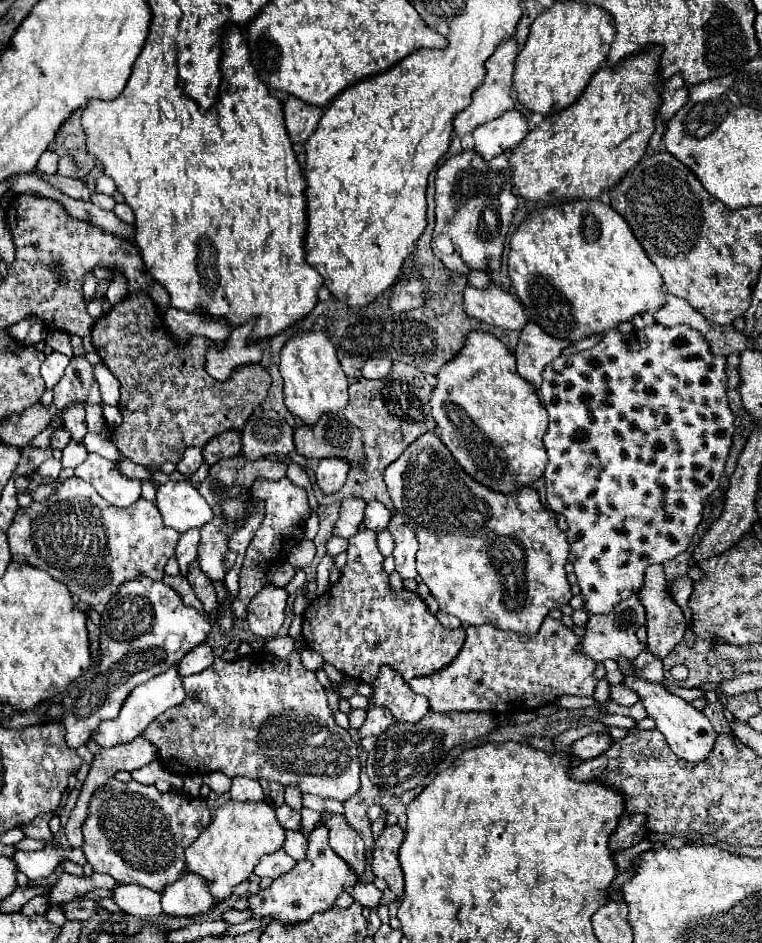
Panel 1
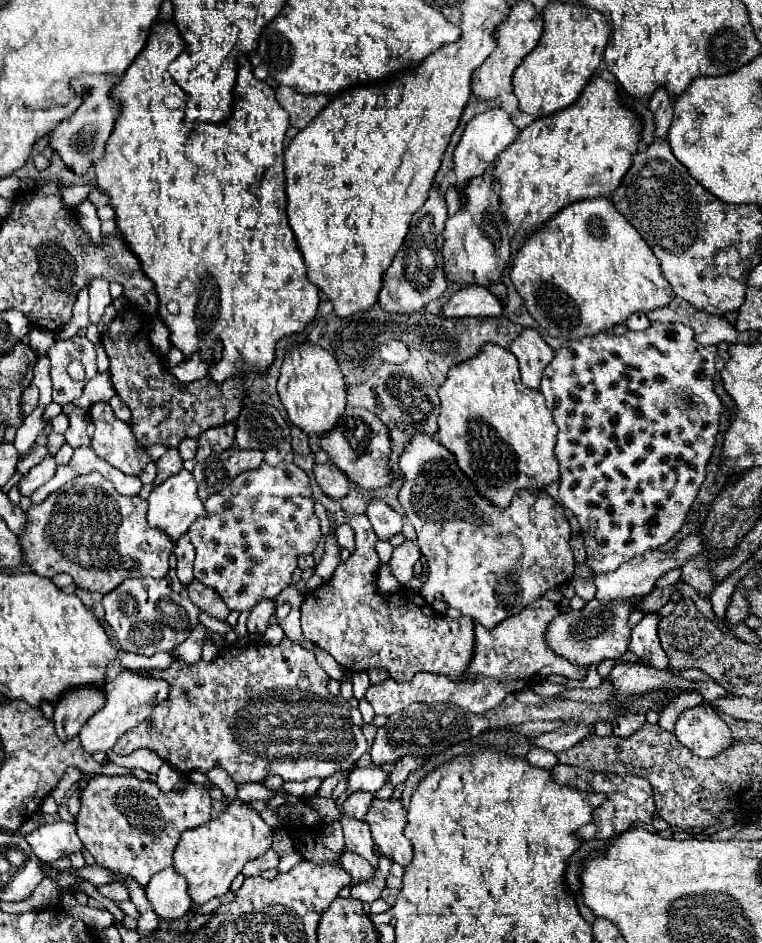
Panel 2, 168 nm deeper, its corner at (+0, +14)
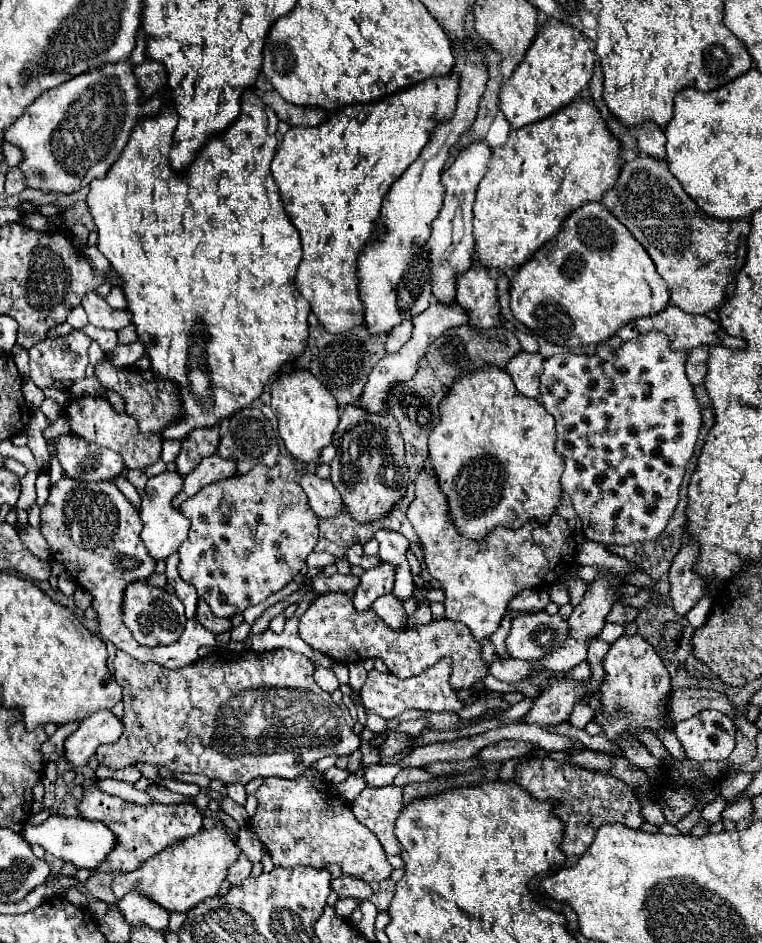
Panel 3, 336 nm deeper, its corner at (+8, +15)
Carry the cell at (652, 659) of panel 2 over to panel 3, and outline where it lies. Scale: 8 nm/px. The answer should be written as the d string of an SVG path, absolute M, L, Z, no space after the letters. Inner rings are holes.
M624 634L612 644L610 652L604 658L604 682L600 686L600 696L606 714L598 716L596 722L602 726L604 736L612 742L626 730L630 730L632 736L636 736L636 728L650 728L656 732L658 728L666 726L664 710L668 692L670 676L656 650L640 634ZM616 710L624 710L626 714L618 716Z

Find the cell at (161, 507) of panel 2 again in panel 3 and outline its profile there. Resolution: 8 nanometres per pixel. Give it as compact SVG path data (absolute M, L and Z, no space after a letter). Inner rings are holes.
M162 472L158 476L148 478L146 494L144 494L142 504L140 504L140 518L142 518L142 524L144 524L140 538L144 540L152 558L156 558L156 560L162 560L162 558L166 560L170 554L174 554L178 550L178 546L188 536L190 520L178 508L172 506L172 500L174 500L174 496L180 494L182 486L184 486L184 478L178 472Z

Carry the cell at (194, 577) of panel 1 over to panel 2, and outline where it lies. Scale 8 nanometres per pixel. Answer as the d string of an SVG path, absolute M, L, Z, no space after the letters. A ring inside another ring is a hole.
M192 581L186 587L186 591L188 591L190 601L194 601L194 605L198 605L206 615L210 615L218 621L226 621L230 609L222 603L222 599L218 597L218 593L214 593L214 589L208 589L200 581Z

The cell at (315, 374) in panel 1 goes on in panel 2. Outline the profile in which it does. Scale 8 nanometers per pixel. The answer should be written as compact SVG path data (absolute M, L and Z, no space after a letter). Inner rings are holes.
M304 343L290 347L278 377L278 397L288 413L288 419L304 435L322 437L330 433L338 425L346 407L346 387L338 363L330 357L330 353L316 345Z

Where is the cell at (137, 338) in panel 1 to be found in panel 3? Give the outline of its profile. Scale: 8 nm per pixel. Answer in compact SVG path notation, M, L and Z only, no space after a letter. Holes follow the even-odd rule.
M102 358L96 364L96 378L102 382L104 388L124 398L126 414L130 414L138 422L138 428L142 434L162 434L164 428L184 418L180 390L174 382L170 382L170 388L166 388L166 382L164 382L164 386L160 384L160 390L152 390L152 384L146 382L140 372L134 372L132 368L118 368L108 358Z

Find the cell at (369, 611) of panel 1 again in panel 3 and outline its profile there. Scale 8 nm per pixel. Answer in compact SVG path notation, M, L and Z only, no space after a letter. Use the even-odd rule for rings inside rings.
M344 592L318 594L308 610L300 616L298 630L300 638L306 644L338 664L350 666L370 658L380 658L388 666L388 670L402 680L422 674L442 658L452 658L450 686L454 692L470 688L490 674L490 664L482 658L482 644L470 634L470 628L466 628L466 624L452 620L432 620L426 626L402 626L394 630L372 610L358 612L352 604L352 598Z

